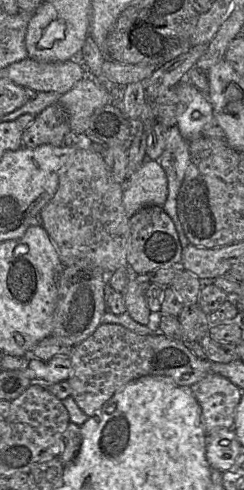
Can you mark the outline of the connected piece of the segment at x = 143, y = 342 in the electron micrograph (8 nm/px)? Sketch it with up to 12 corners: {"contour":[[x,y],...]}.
{"contour":[[101,323],[67,381],[89,418],[143,376],[192,386],[211,361],[164,333]]}

